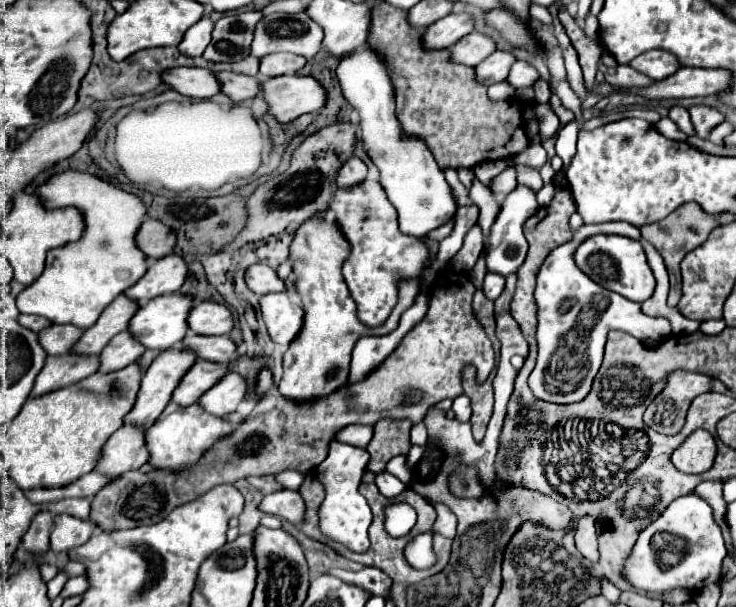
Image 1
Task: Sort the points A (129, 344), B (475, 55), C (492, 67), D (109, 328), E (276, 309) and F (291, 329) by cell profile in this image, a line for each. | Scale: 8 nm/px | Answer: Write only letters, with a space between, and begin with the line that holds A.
A
B
C
D
E F

